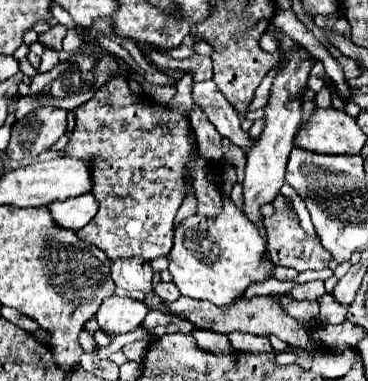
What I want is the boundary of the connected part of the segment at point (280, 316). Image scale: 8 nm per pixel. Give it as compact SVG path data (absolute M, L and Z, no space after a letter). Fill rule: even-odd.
M269 295L265 297L255 297L251 301L247 299L237 299L235 303L231 303L231 307L215 307L215 303L207 303L207 301L197 301L197 299L187 299L187 297L179 297L175 303L165 303L167 309L171 309L171 313L191 321L195 327L199 329L209 329L209 331L217 331L217 333L231 333L231 331L243 331L243 333L253 333L253 335L277 335L281 341L285 341L287 345L293 347L303 347L309 351L315 351L315 343L309 335L309 331L305 327L301 327L293 317L289 317L275 299L271 299Z

